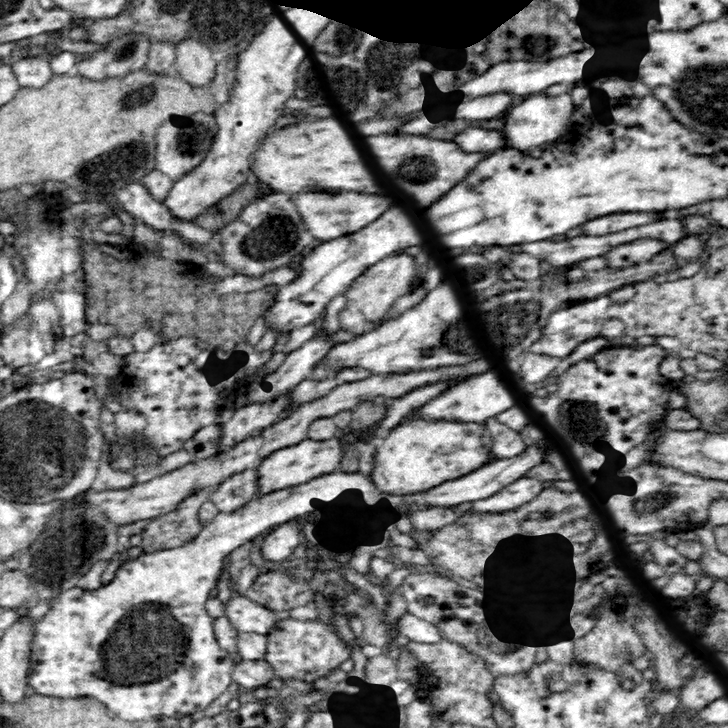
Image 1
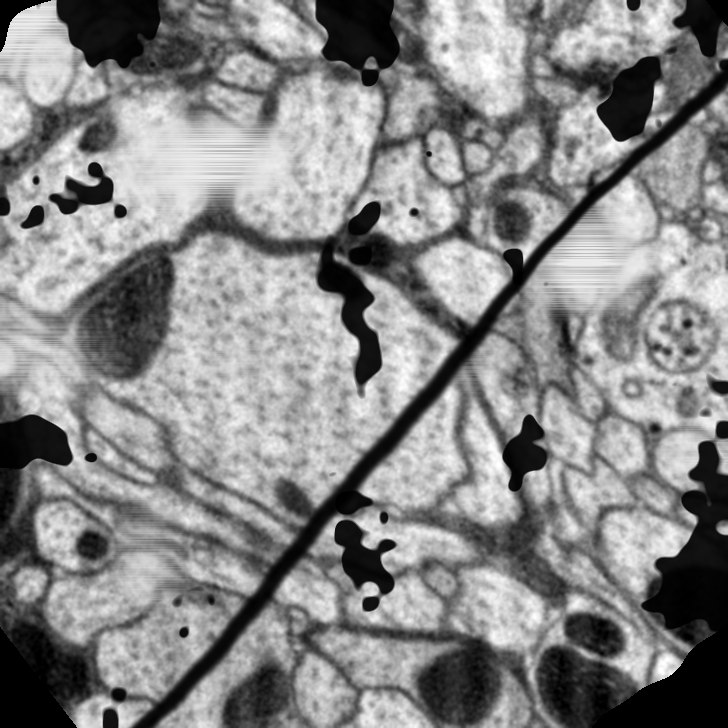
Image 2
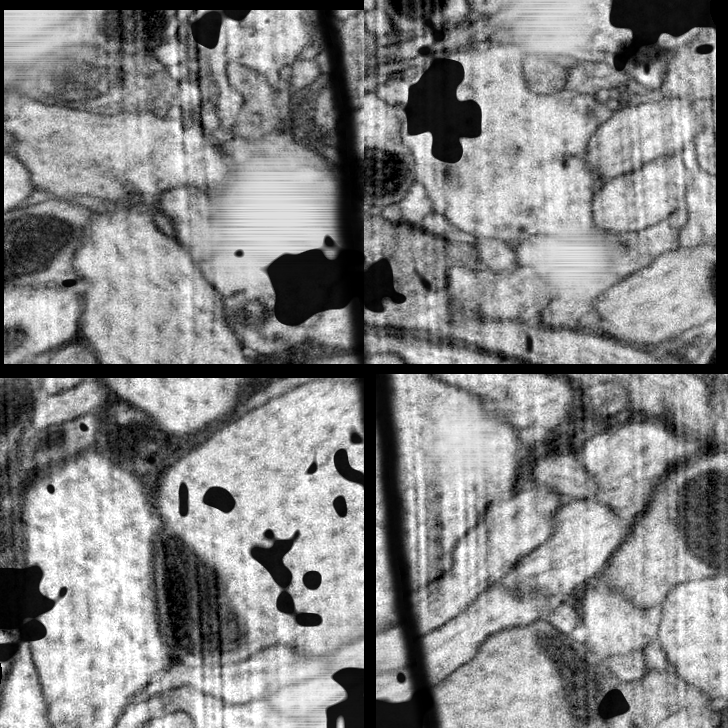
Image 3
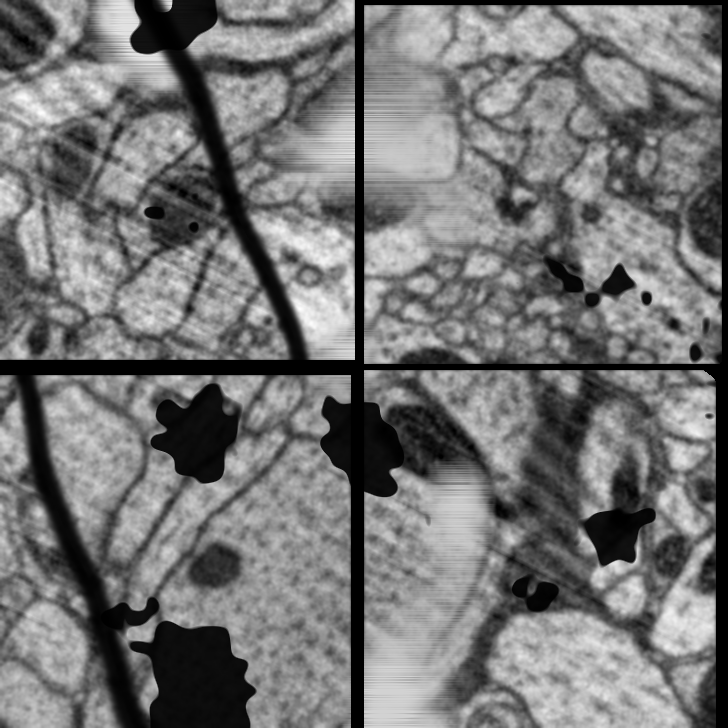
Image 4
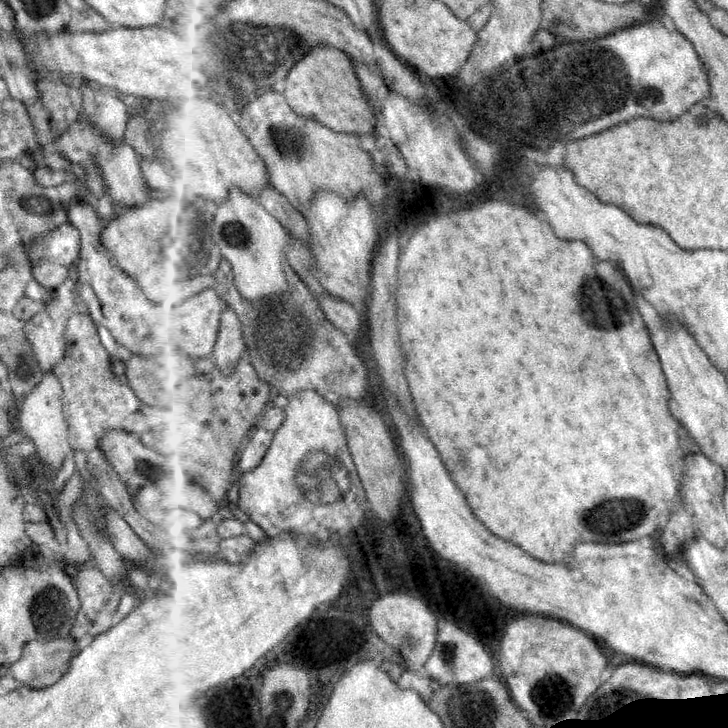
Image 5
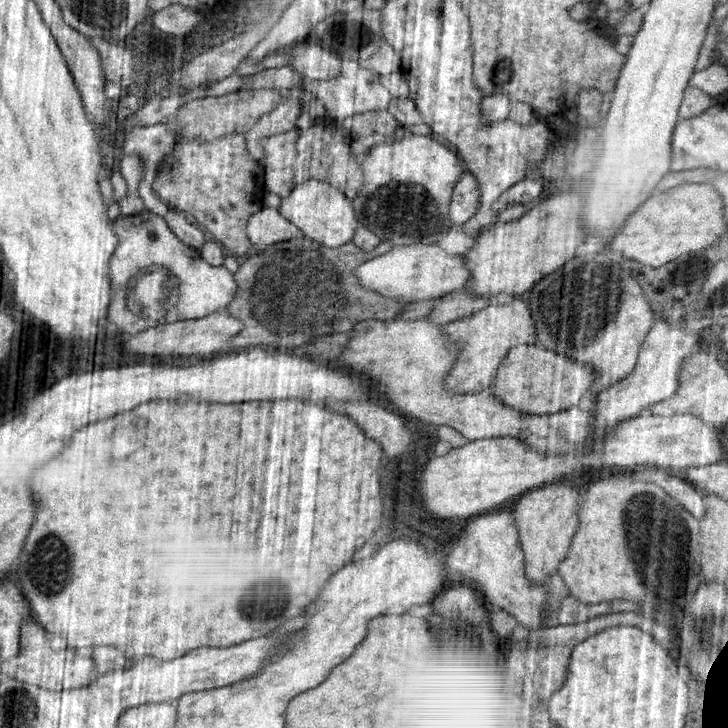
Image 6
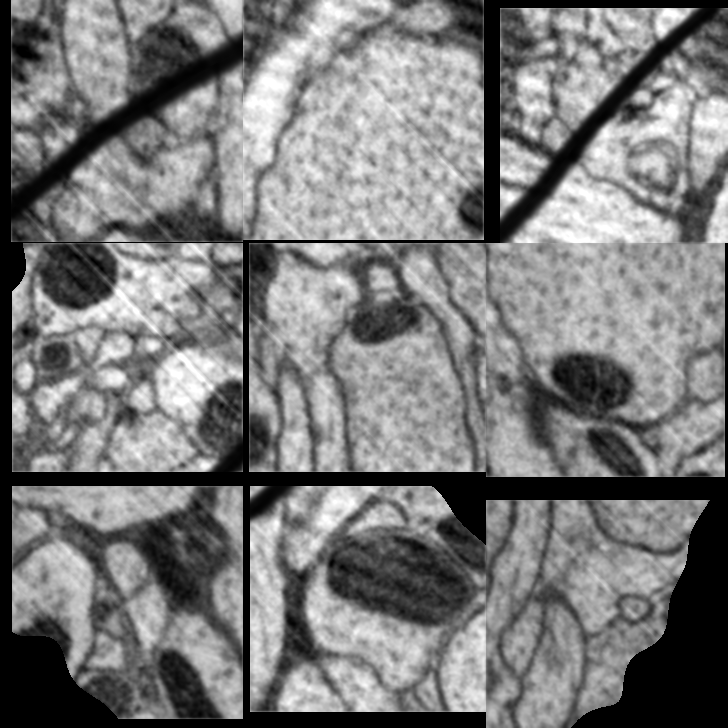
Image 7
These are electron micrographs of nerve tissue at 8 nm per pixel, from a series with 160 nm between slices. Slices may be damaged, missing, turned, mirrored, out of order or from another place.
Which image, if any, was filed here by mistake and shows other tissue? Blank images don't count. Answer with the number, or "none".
1

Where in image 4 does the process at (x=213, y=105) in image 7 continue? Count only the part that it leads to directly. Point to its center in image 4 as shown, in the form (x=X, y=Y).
(x=146, y=144)

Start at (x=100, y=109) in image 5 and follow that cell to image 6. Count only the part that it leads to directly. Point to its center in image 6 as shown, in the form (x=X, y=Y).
(x=426, y=27)

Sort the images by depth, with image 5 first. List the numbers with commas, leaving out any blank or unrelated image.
5, 6, 7, 4, 3, 2

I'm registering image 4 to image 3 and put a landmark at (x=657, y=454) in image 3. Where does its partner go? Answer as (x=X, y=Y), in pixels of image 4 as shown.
(x=90, y=40)

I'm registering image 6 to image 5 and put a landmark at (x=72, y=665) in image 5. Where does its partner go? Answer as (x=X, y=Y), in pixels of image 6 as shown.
(x=36, y=15)

